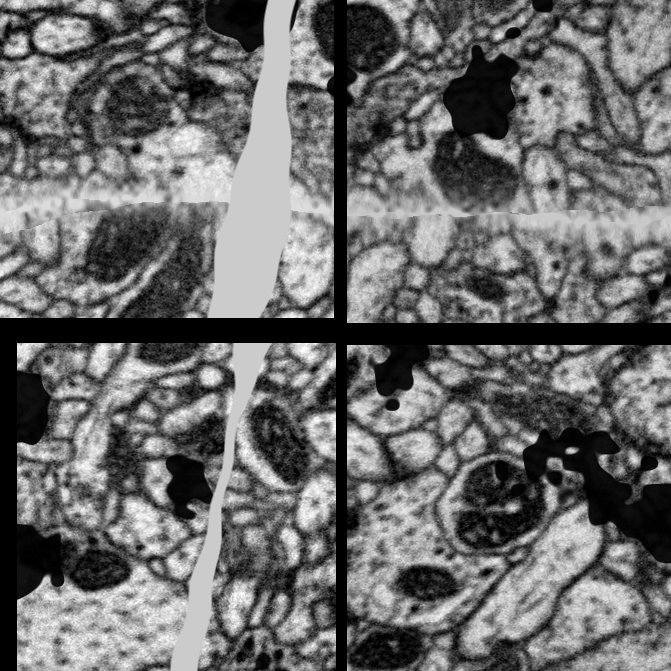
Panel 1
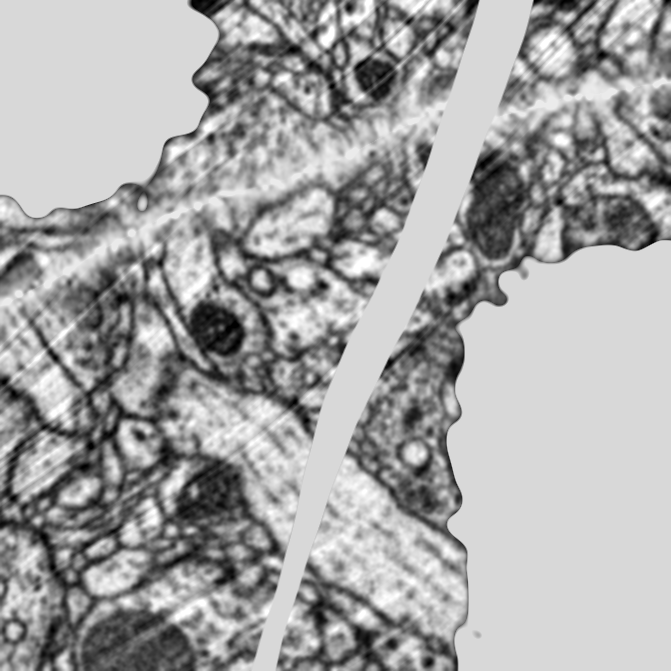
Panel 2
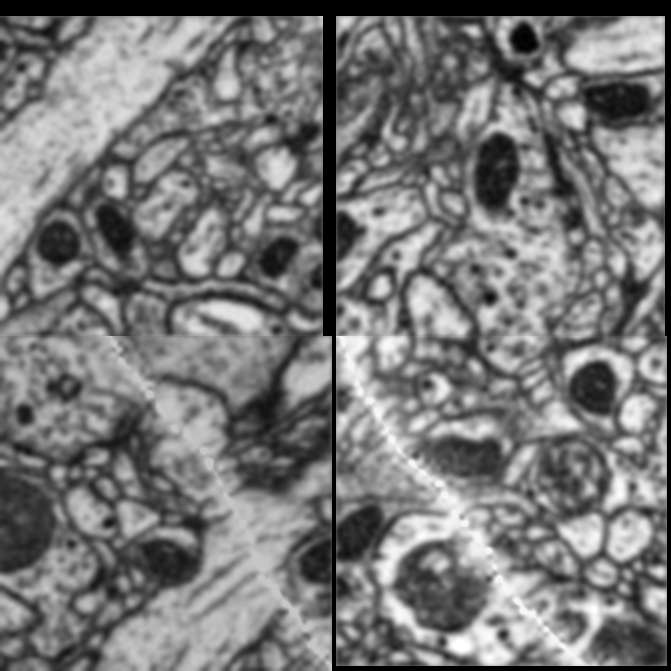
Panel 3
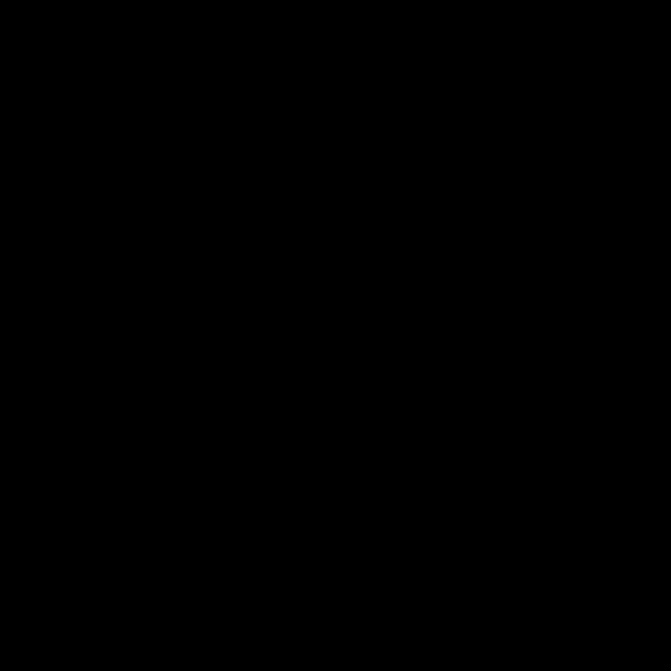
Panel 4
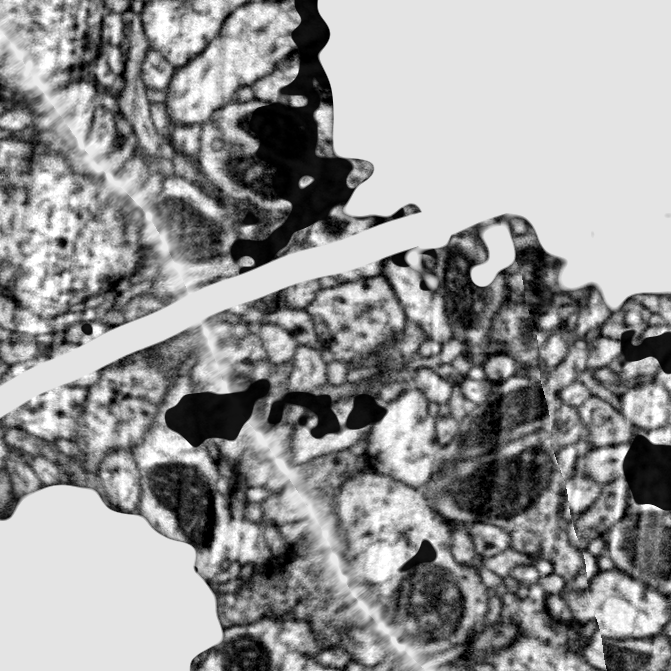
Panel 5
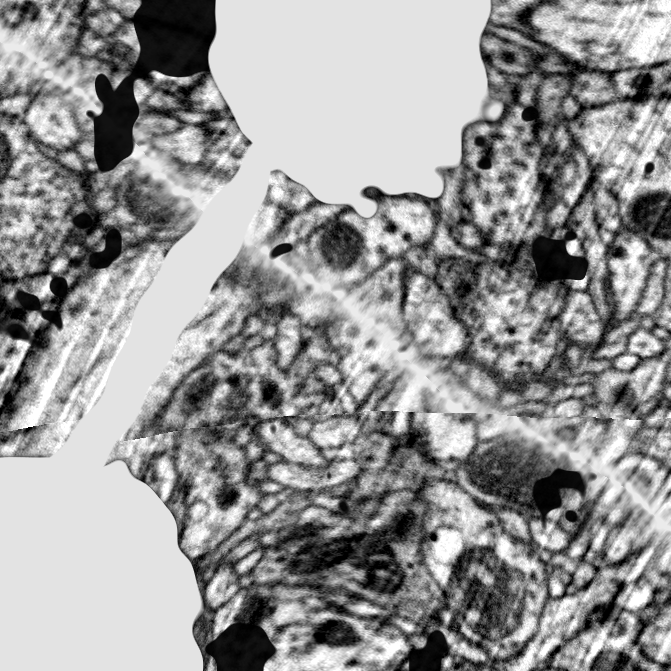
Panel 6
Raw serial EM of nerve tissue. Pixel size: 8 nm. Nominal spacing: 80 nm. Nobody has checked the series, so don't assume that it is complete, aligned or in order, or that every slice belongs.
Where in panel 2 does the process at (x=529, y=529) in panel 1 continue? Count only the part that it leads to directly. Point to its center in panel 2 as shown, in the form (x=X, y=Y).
(x=153, y=339)

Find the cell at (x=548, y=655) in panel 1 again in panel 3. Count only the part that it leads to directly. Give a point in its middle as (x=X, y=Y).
(x=188, y=414)

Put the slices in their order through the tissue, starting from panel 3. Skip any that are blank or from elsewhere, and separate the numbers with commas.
3, 2, 6, 5, 1

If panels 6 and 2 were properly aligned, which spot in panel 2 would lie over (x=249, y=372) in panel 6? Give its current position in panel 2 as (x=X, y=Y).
(x=388, y=448)

